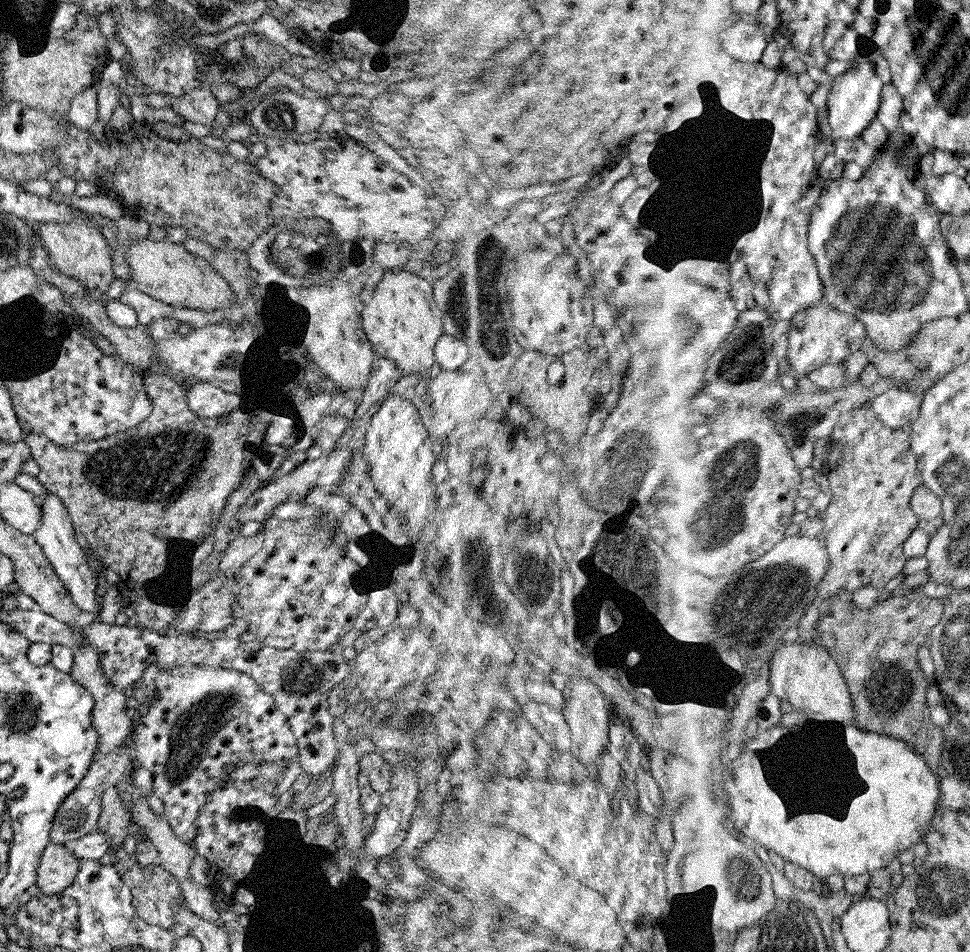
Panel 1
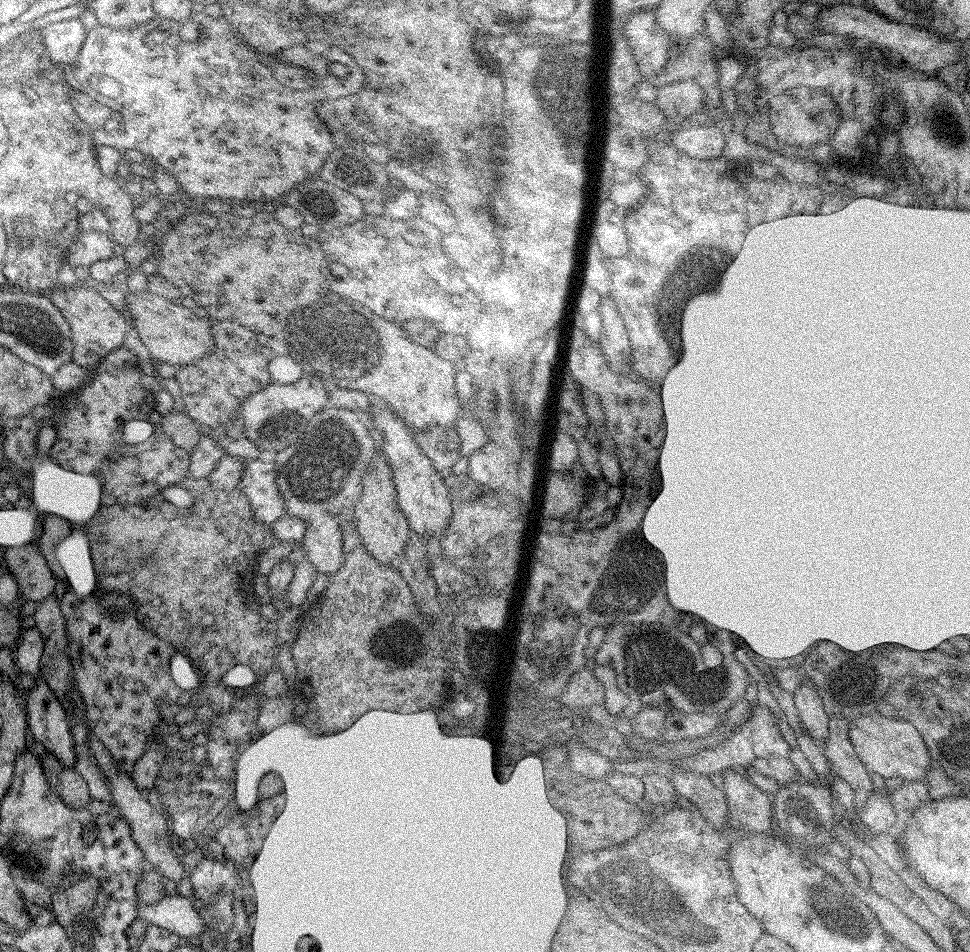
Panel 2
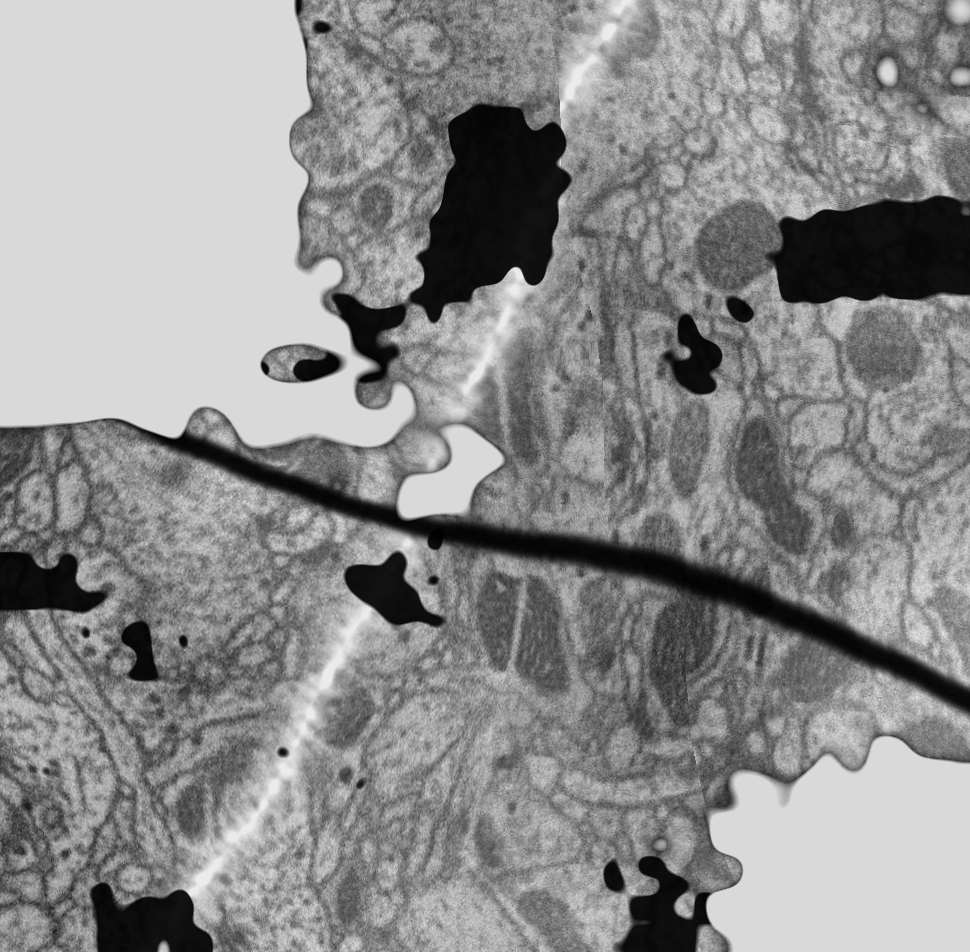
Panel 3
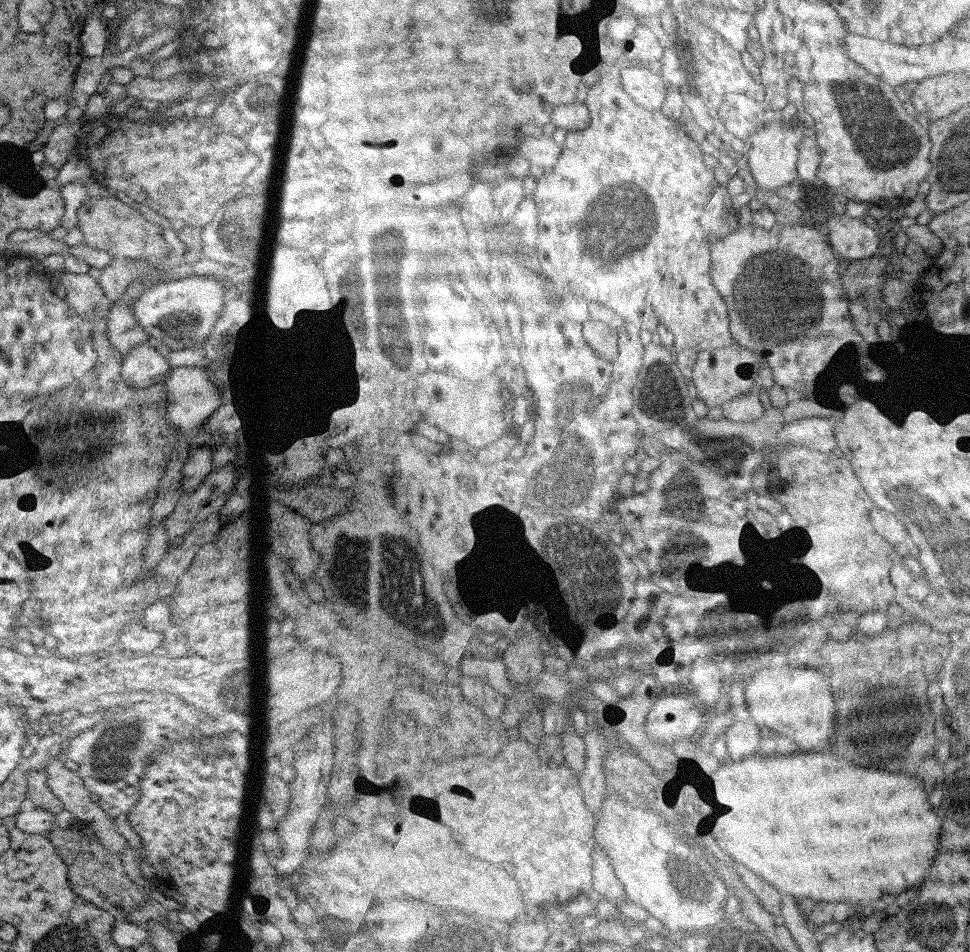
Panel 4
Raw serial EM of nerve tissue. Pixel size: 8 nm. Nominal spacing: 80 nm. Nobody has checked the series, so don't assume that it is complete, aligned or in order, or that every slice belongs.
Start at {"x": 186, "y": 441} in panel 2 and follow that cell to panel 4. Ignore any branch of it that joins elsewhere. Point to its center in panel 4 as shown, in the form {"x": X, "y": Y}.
{"x": 83, "y": 294}

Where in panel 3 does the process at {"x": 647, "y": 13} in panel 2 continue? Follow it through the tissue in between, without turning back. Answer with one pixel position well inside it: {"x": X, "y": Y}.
{"x": 755, "y": 50}

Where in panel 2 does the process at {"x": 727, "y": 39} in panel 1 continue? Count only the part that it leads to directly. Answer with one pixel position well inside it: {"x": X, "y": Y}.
{"x": 702, "y": 140}

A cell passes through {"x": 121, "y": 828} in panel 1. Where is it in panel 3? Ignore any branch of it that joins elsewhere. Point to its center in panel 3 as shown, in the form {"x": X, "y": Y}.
{"x": 121, "y": 814}

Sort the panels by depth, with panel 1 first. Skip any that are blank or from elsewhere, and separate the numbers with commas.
1, 4, 3, 2

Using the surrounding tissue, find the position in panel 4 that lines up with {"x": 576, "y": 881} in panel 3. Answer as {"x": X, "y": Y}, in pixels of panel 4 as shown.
{"x": 505, "y": 776}

